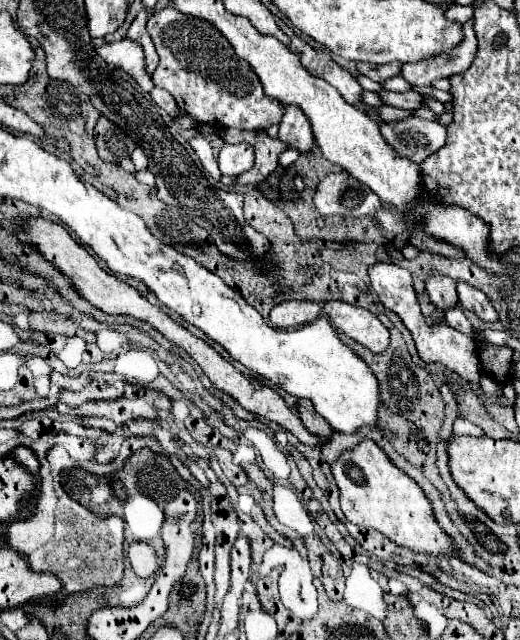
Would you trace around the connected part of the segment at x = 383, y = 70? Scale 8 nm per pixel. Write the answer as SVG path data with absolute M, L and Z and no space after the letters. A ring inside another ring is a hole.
M392 61L386 65L370 65L370 63L358 63L358 71L366 77L370 77L372 81L384 83L396 75L400 75L402 71L402 63L400 61Z

